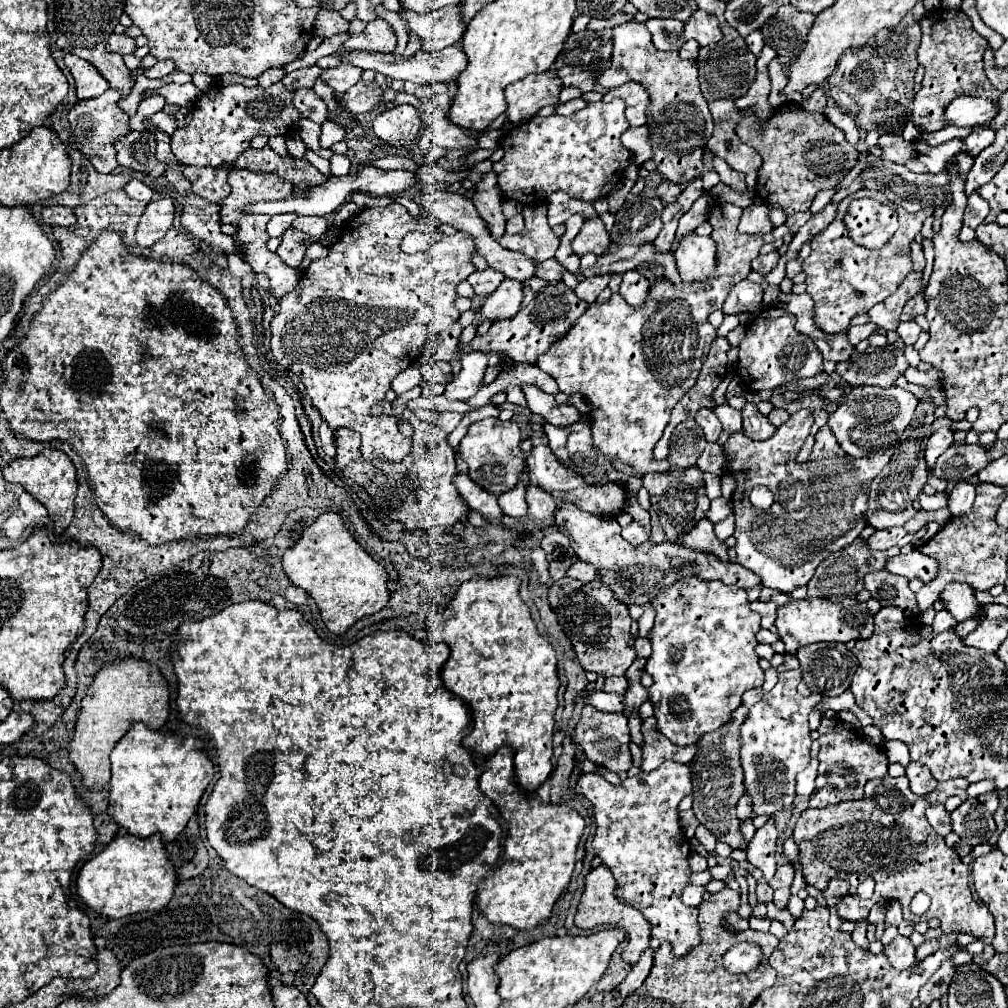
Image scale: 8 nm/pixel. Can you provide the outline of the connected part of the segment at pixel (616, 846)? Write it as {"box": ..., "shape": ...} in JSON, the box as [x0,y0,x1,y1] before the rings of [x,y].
{"box":[576,761,700,957],"shape":[[[666,761],[650,773],[626,777],[620,785],[608,783],[600,773],[582,773],[576,783],[576,791],[584,795],[594,807],[596,833],[592,837],[592,847],[594,847],[594,853],[602,859],[602,863],[612,871],[618,883],[614,891],[616,899],[620,903],[632,905],[638,911],[642,911],[646,921],[652,925],[654,941],[670,941],[674,955],[678,957],[688,953],[692,947],[700,943],[698,909],[686,907],[680,901],[682,887],[688,885],[688,877],[690,877],[690,867],[688,867],[690,843],[678,823],[678,805],[686,795],[692,793],[692,779],[690,779],[688,765]]]}

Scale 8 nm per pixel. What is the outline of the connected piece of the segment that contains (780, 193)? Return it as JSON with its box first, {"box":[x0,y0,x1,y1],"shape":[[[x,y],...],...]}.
{"box":[736,103,858,215],"shape":[[[784,103],[762,127],[764,135],[754,135],[752,117],[744,117],[736,133],[742,143],[762,155],[756,193],[764,203],[780,205],[786,215],[808,211],[812,199],[822,189],[832,189],[858,161],[858,151],[844,139],[844,133],[834,127],[822,113],[810,113],[796,103]]]}

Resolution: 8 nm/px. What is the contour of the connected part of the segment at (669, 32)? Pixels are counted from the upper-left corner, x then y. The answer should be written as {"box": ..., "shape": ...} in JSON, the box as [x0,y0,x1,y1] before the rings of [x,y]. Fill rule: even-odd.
{"box":[644,19,684,51],"shape":[[[648,19],[644,23],[652,33],[652,43],[662,51],[678,51],[684,45],[682,21],[678,19]]]}

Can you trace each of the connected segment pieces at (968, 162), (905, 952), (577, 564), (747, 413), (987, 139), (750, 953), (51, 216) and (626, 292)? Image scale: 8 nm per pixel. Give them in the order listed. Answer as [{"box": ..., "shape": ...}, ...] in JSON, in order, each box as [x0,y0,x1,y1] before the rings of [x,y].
[{"box":[954,151,974,179],"shape":[[[960,151],[954,157],[956,157],[956,177],[964,179],[968,175],[968,171],[972,169],[972,165],[974,165],[974,157],[970,157],[966,151]]]},{"box":[882,935,916,969],"shape":[[[896,935],[896,939],[892,943],[884,945],[882,953],[888,957],[888,961],[894,969],[908,969],[910,965],[916,963],[914,945],[910,943],[908,937],[902,937],[902,935]]]},{"box":[568,557,596,583],"shape":[[[574,557],[572,565],[568,567],[568,575],[582,581],[582,583],[589,583],[594,580],[596,569],[592,565],[588,565],[588,563],[582,563],[578,557]]]},{"box":[742,403,774,439],"shape":[[[746,403],[742,409],[742,419],[744,419],[744,433],[750,439],[768,439],[774,435],[774,425],[756,409],[754,403]]]},{"box":[964,125,994,155],"shape":[[[974,125],[972,127],[972,133],[964,139],[964,143],[966,143],[966,151],[970,153],[970,155],[978,155],[984,147],[988,147],[990,143],[994,141],[994,131],[992,129],[988,129],[988,127],[982,127],[982,125]]]},{"box":[722,943,761,973],"shape":[[[736,943],[724,953],[722,965],[728,973],[744,973],[760,967],[760,957],[761,949],[756,943]]]},{"box":[42,205,76,227],"shape":[[[52,205],[52,207],[44,207],[42,209],[42,219],[48,225],[62,225],[62,227],[70,227],[76,223],[76,217],[72,213],[70,207],[62,207],[62,205]]]},{"box":[620,269,650,305],"shape":[[[630,269],[622,273],[620,295],[628,301],[628,305],[640,305],[640,301],[646,301],[648,287],[650,287],[650,281],[638,269]]]}]

